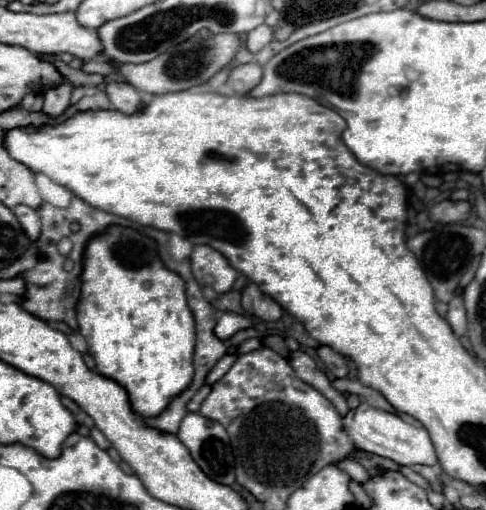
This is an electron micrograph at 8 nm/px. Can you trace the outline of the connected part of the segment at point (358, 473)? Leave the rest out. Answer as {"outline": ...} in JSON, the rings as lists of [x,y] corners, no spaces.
{"outline":[[[347,459],[347,461],[341,461],[341,463],[337,463],[339,465],[339,469],[343,469],[345,473],[349,473],[351,475],[351,479],[353,481],[357,481],[359,485],[363,485],[365,481],[369,481],[371,479],[371,475],[365,471],[365,467],[363,465],[359,465],[357,461],[353,461],[353,459]]]}

